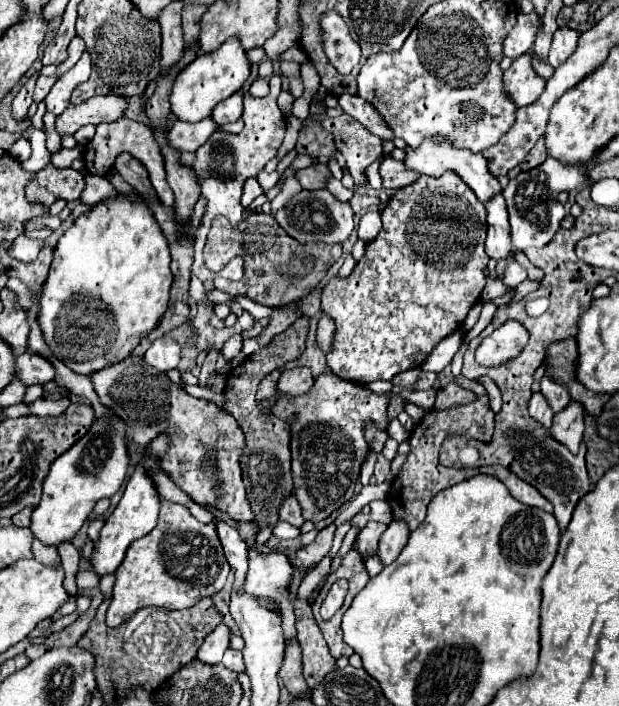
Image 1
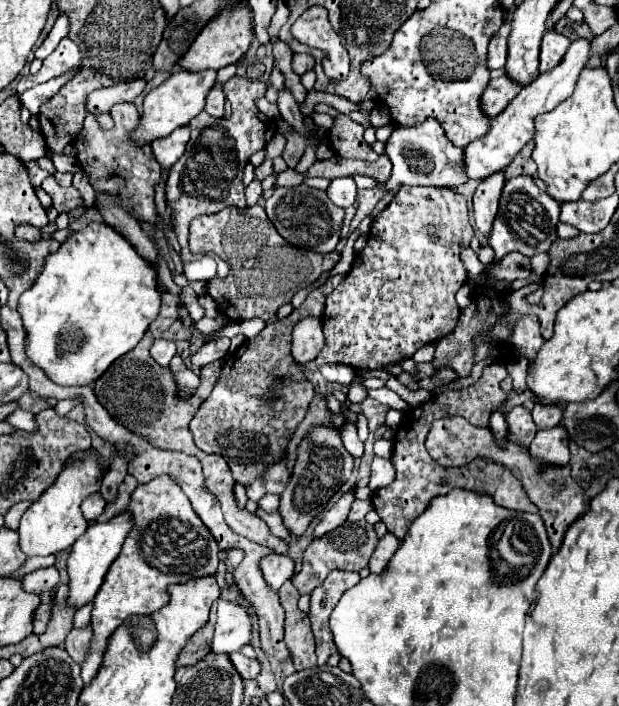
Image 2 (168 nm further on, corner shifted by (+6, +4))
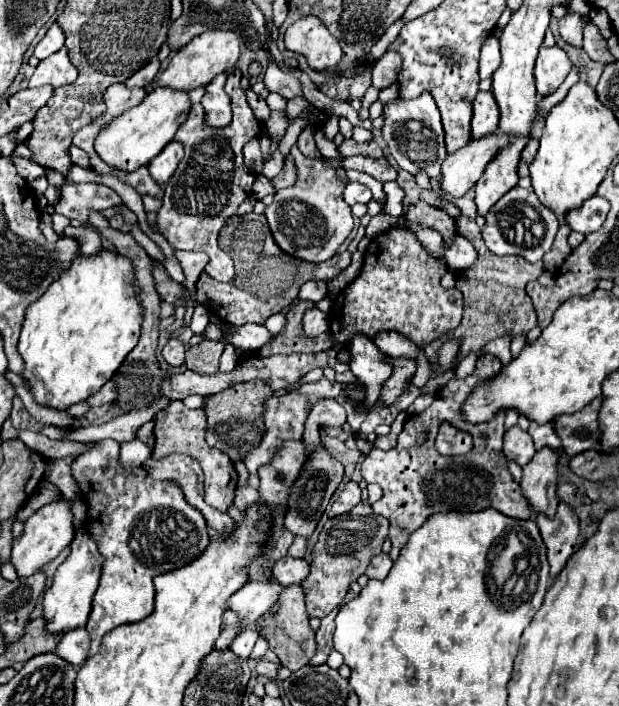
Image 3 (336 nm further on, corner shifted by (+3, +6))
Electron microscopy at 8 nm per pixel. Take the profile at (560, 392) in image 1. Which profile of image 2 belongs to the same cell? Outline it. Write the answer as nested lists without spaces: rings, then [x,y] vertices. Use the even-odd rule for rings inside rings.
[[[535,404],[533,408],[533,420],[537,428],[551,428],[561,422],[561,408],[555,404]]]

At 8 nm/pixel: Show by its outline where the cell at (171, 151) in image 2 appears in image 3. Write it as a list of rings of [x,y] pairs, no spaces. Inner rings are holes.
[[[170,142],[160,156],[156,156],[150,164],[148,164],[148,170],[154,178],[156,184],[166,184],[168,178],[172,178],[172,174],[176,172],[176,166],[180,164],[180,160],[184,158],[184,148],[182,144],[178,142]]]

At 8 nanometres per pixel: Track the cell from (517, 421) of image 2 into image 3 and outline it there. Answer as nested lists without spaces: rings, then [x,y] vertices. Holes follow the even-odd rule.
[[[518,426],[510,428],[504,434],[504,450],[502,452],[504,452],[504,456],[506,456],[508,462],[512,460],[518,466],[526,466],[532,460],[532,456],[536,454],[532,438],[528,436],[528,432],[520,430]]]

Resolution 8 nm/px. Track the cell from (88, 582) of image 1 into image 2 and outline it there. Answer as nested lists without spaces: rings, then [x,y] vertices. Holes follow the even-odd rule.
[[[51,554],[51,556],[31,556],[31,558],[25,562],[23,570],[19,570],[17,574],[13,574],[13,578],[23,578],[27,572],[33,572],[33,570],[45,568],[45,566],[55,566],[55,556],[53,556],[53,554]]]

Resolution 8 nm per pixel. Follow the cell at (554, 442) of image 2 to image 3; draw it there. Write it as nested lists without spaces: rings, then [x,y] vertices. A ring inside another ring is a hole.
[[[544,448],[524,466],[524,476],[520,480],[520,490],[528,500],[534,514],[546,514],[552,518],[556,514],[556,462],[558,452]]]

